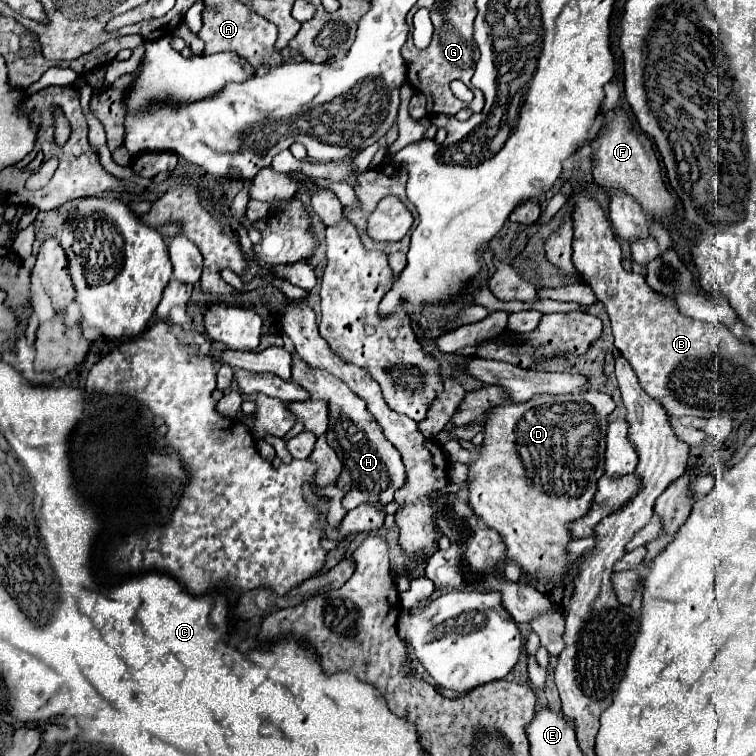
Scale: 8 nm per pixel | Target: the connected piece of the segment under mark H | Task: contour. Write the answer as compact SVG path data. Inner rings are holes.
M292 353L292 381L298 381L312 399L326 399L330 403L330 427L328 427L328 443L340 455L342 473L338 477L340 485L350 483L350 491L344 497L344 507L354 509L360 503L368 501L394 501L396 489L400 489L406 481L406 471L398 449L384 437L378 421L366 409L366 403L348 389L344 381L332 377L322 369L312 369L298 353ZM376 487L384 487L376 495Z

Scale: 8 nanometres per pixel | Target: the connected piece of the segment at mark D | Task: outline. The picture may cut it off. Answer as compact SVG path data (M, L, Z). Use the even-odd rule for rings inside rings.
M578 391L570 395L542 395L526 403L492 407L484 417L484 443L480 449L466 451L456 441L442 447L450 463L468 465L468 503L482 521L496 529L506 545L506 557L520 563L530 575L546 575L554 583L564 581L568 569L562 567L564 549L570 543L566 525L588 513L596 483L604 475L606 415L612 411L606 393Z

